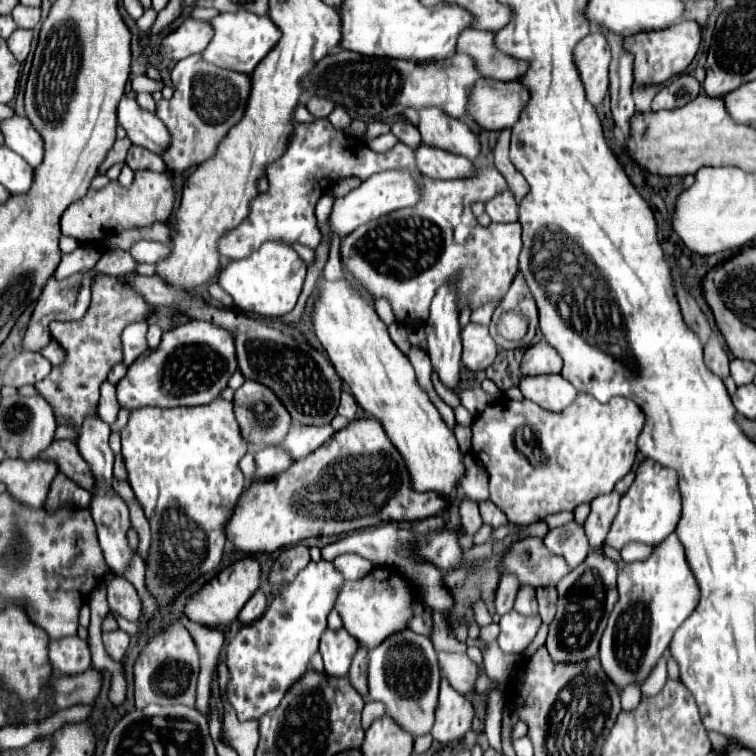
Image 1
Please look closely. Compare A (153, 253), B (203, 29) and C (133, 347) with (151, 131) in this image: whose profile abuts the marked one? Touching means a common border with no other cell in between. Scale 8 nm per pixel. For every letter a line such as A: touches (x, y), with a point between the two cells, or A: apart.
A: apart
B: apart
C: apart

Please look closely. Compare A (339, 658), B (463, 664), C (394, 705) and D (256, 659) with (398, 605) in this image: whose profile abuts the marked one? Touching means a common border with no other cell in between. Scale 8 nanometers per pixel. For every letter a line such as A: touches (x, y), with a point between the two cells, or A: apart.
A: touches (351, 635)
B: apart
C: touches (388, 638)
D: touches (338, 594)

